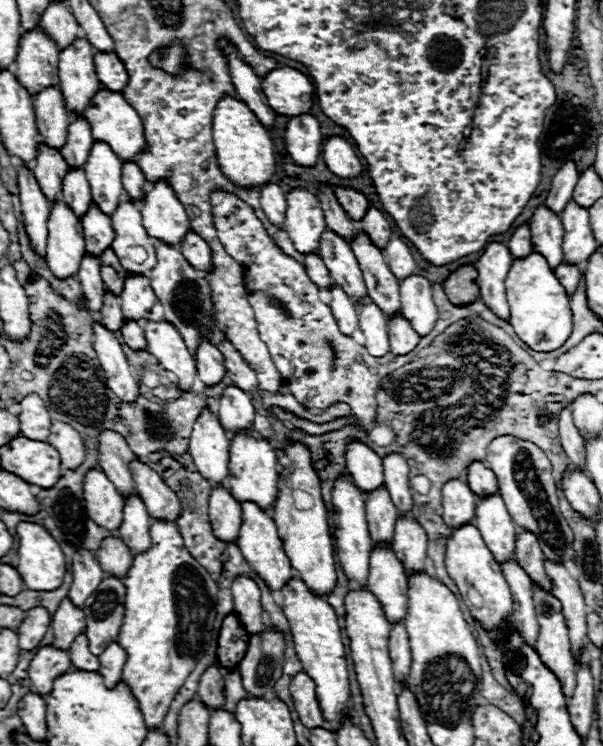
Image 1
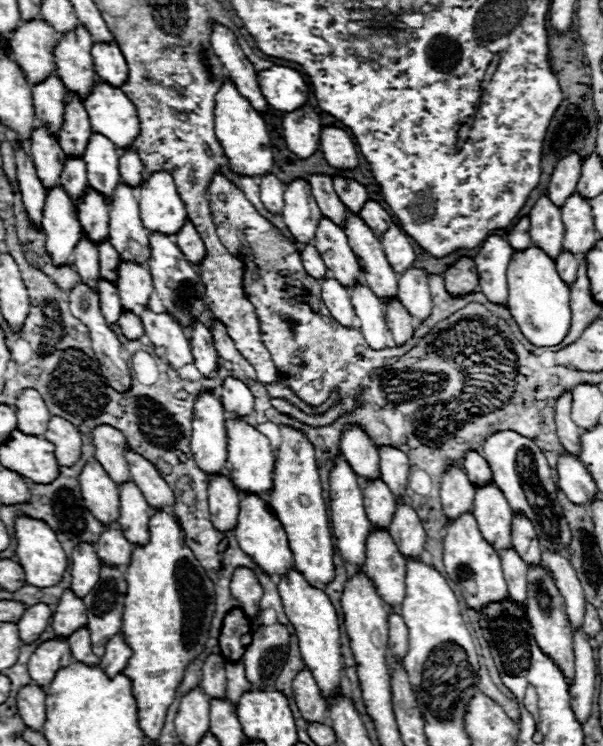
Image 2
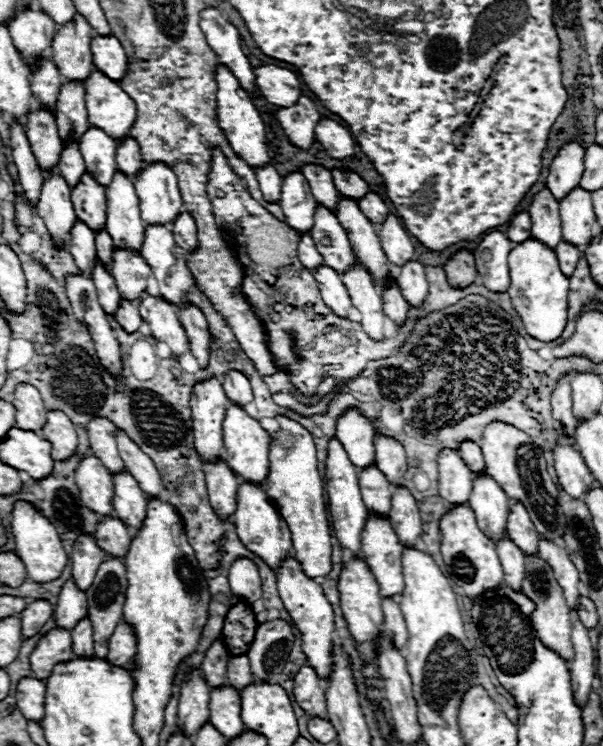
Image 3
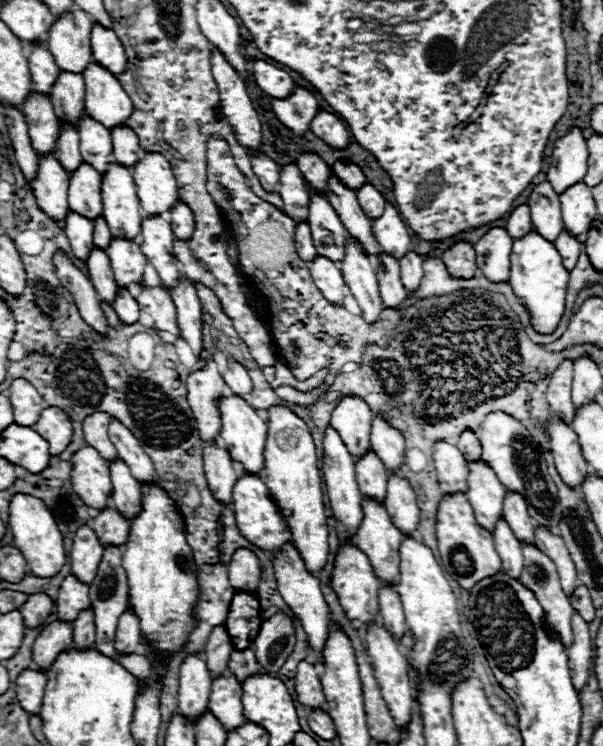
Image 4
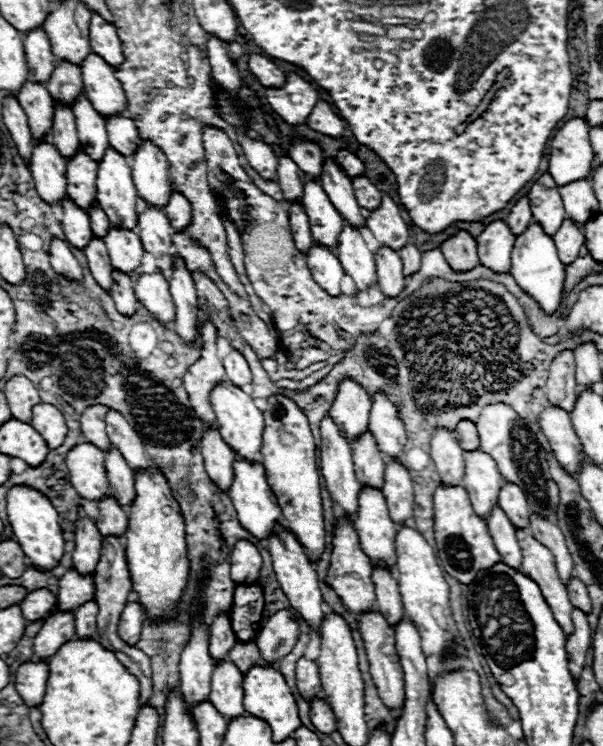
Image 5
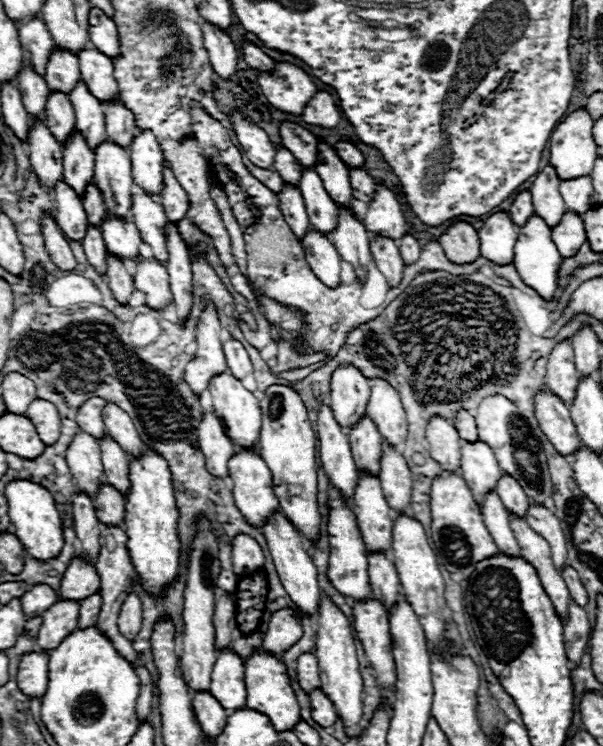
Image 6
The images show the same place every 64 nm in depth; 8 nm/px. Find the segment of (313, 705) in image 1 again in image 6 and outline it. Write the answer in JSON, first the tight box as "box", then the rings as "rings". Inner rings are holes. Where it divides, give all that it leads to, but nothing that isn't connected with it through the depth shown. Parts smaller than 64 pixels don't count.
{"box":[296,652,320,692],"rings":[[[312,652],[302,654],[296,660],[296,674],[302,690],[312,692],[314,688],[320,688],[320,678],[318,678],[318,660]]]}

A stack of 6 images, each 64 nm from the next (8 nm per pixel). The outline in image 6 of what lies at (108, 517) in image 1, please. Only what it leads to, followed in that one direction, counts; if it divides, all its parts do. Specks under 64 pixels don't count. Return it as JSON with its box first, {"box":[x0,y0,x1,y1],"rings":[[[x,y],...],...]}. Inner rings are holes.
{"box":[66,432,104,496],"rings":[[[78,432],[68,450],[66,450],[66,464],[72,472],[72,476],[78,482],[78,488],[88,492],[90,496],[96,494],[98,484],[104,476],[102,460],[100,460],[100,446],[94,436],[88,436],[86,432]]]}

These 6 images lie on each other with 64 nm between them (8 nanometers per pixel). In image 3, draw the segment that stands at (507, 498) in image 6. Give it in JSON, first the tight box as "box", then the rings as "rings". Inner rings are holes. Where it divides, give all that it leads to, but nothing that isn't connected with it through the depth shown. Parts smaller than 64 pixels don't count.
{"box":[506,500,538,554],"rings":[[[512,500],[510,510],[508,510],[508,520],[506,520],[508,534],[512,536],[514,544],[518,544],[520,550],[526,554],[536,554],[538,552],[538,532],[524,508],[524,504]]]}

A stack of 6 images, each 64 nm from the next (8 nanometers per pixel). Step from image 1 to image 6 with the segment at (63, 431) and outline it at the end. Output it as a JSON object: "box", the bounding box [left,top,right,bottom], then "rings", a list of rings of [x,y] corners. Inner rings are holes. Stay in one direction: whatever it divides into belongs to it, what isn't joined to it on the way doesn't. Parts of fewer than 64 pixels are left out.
{"box":[26,398,60,446],"rings":[[[36,398],[28,406],[26,416],[32,420],[36,430],[40,432],[40,440],[44,440],[46,446],[54,444],[58,440],[58,436],[60,436],[60,414],[58,414],[54,404],[50,404],[48,400]]]}

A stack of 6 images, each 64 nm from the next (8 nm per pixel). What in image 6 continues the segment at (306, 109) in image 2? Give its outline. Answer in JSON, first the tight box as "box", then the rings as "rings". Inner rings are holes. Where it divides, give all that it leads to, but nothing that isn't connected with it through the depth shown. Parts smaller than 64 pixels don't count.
{"box":[256,62,316,116],"rings":[[[276,62],[274,72],[256,70],[256,74],[268,102],[288,114],[300,116],[304,104],[316,92],[312,78],[300,66],[290,62]]]}

